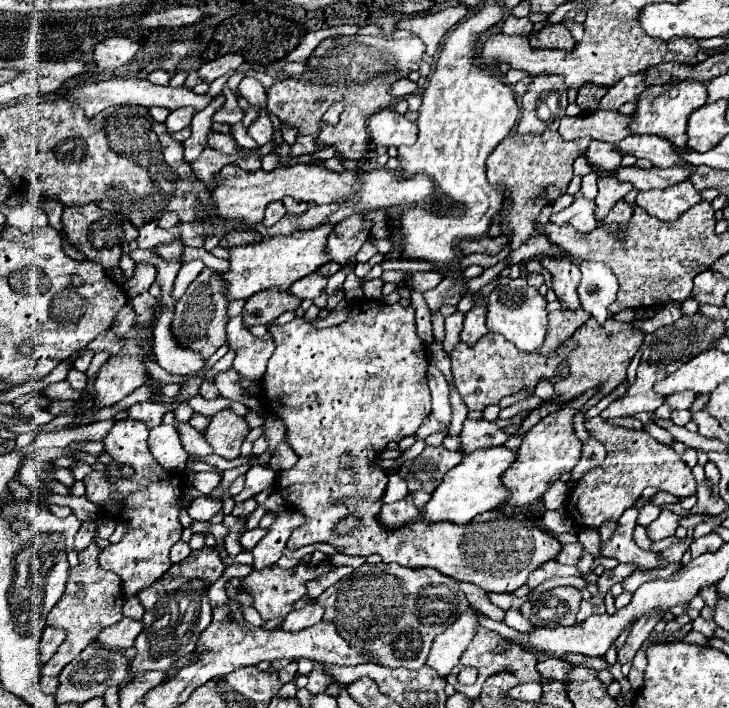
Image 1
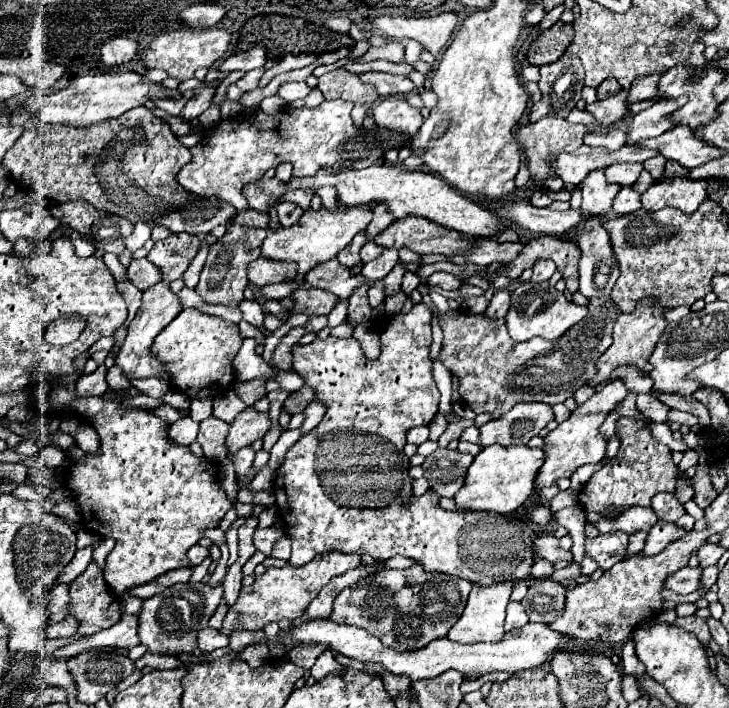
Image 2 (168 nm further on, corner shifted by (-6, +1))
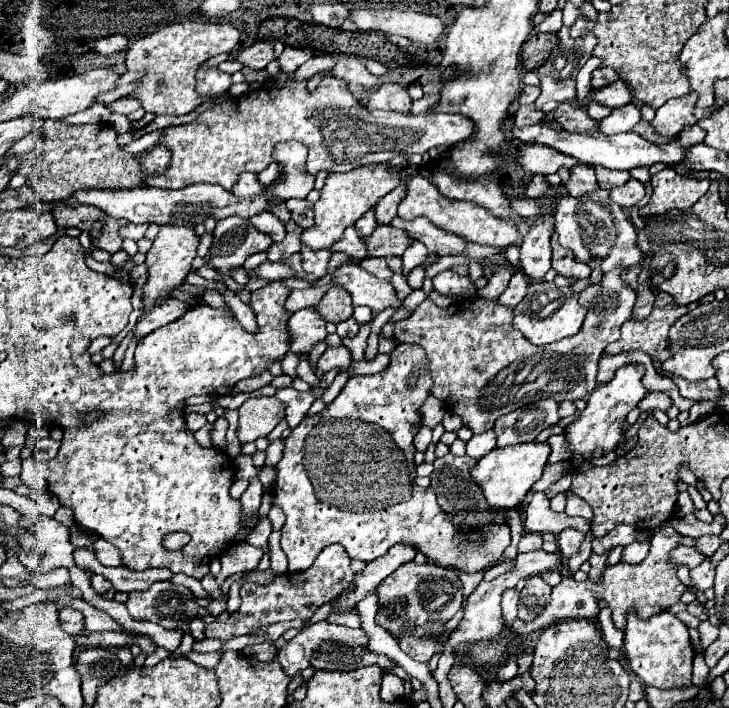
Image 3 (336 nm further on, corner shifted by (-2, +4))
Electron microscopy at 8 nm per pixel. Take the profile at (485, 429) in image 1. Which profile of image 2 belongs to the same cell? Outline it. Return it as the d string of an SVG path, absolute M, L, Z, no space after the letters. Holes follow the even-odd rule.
M517 403L509 413L481 427L481 443L487 445L527 445L531 437L553 421L553 409L545 403Z

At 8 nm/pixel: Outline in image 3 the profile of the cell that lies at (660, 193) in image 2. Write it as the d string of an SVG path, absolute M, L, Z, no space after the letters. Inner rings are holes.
M665 168L659 174L651 176L651 186L653 194L647 206L639 210L641 216L663 214L673 208L689 210L709 190L709 180L691 180L679 176L673 168Z

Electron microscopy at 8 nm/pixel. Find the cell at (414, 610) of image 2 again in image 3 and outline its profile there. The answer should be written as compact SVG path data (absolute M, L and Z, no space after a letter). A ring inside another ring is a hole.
M407 562L377 586L377 596L379 596L379 610L375 616L377 624L385 628L389 634L397 636L407 624L423 626L427 622L451 620L463 604L463 584L459 580L459 572L455 570L439 568L435 564L419 566L415 562Z

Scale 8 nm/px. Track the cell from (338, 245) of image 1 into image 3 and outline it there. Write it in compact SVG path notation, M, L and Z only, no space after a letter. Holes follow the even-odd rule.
M399 184L395 190L391 190L389 194L385 194L377 204L375 204L375 218L377 224L391 224L391 220L397 214L397 206L399 200L403 198L403 184Z

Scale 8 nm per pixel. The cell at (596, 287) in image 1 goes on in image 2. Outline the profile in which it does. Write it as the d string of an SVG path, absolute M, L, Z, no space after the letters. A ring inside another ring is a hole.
M597 215L585 217L585 223L581 223L577 227L577 237L579 237L577 247L581 251L581 259L579 259L579 291L585 297L609 295L615 281L619 279L619 263L613 257L611 237L607 235L607 229L603 227L603 219L599 219Z

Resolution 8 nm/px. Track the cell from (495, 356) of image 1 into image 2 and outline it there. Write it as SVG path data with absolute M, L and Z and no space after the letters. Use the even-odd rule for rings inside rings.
M611 297L589 299L587 309L587 317L573 325L559 343L545 339L517 343L509 337L505 319L487 319L469 313L467 309L449 309L447 313L433 309L433 315L443 329L439 359L449 373L459 379L459 395L463 403L475 413L489 413L491 419L499 419L515 403L523 401L541 401L547 405L563 403L595 377L595 363L613 343L613 325L621 313Z

